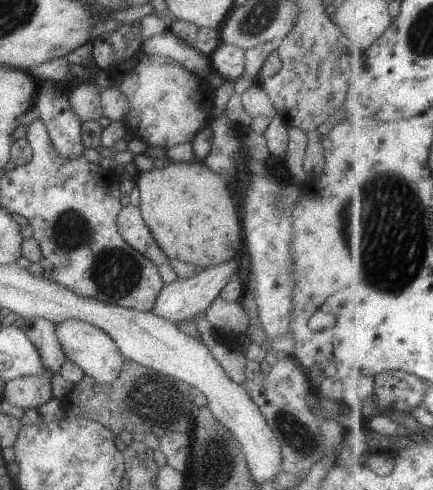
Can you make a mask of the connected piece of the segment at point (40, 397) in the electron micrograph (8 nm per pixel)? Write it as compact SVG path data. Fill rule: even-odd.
M47 374L21 376L4 381L4 384L3 399L23 410L41 407L53 398L51 380Z

